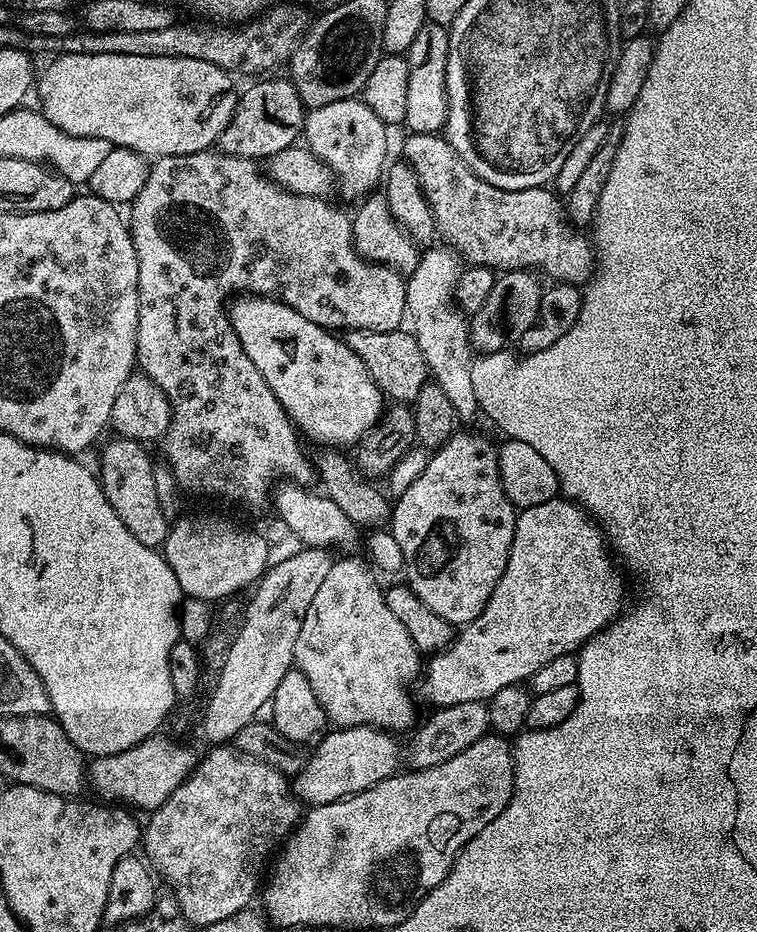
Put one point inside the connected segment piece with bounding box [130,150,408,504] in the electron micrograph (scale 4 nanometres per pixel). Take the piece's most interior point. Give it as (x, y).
(207, 226)

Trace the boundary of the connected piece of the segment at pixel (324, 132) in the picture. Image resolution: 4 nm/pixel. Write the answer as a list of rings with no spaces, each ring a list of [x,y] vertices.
[[[363,99],[339,100],[330,102],[326,106],[318,106],[311,109],[304,117],[303,143],[309,152],[312,152],[323,164],[338,177],[338,190],[348,200],[353,202],[367,197],[381,183],[386,172],[388,156],[388,132],[389,129],[364,105]]]

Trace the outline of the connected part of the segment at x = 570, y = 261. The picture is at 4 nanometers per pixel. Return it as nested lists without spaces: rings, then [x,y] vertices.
[[[414,132],[405,137],[403,159],[414,170],[420,189],[428,199],[428,209],[432,211],[439,239],[469,265],[477,264],[493,270],[539,270],[545,277],[549,276],[549,281],[577,286],[587,285],[592,279],[598,264],[596,249],[591,239],[570,223],[565,201],[551,187],[502,190],[478,178],[443,135]]]

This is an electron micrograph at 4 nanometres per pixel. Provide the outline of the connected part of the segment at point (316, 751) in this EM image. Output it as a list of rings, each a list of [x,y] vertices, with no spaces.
[[[368,724],[329,731],[322,742],[311,749],[303,770],[294,777],[297,799],[308,806],[338,802],[397,775],[402,764],[402,748],[396,745],[396,740],[393,733]]]

